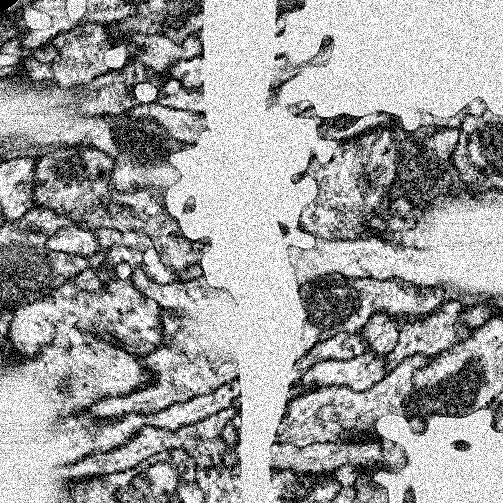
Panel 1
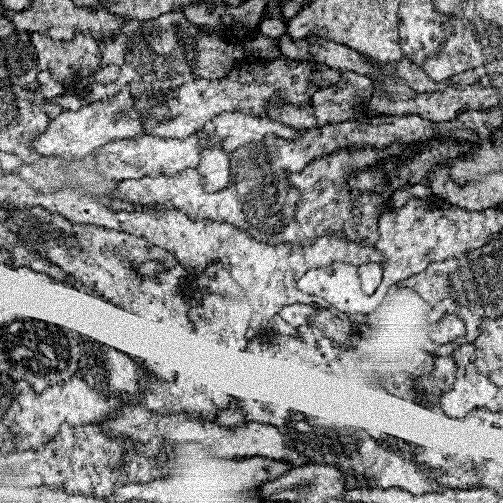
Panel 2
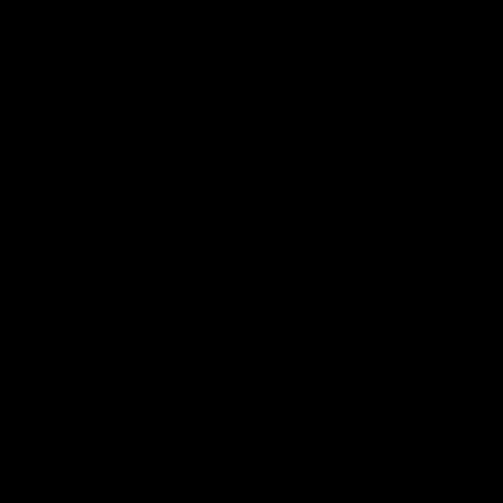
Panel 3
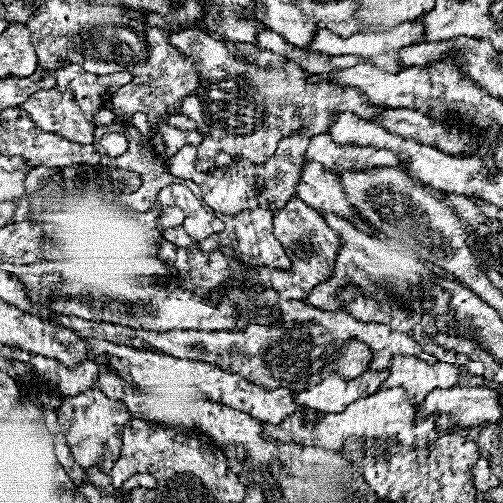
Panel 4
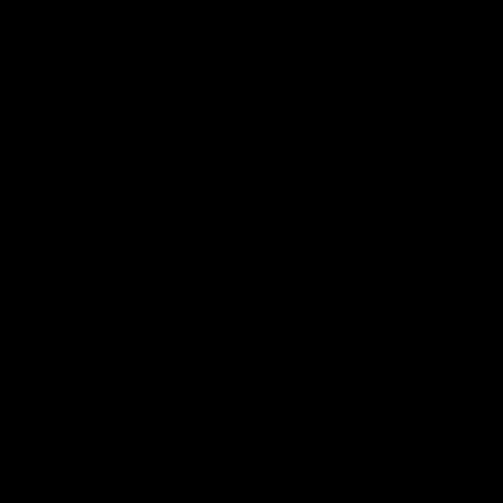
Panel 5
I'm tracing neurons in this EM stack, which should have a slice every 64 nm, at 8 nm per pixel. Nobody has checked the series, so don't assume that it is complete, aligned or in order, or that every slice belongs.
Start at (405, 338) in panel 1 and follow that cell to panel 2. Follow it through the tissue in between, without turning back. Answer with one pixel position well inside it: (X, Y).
(140, 156)

